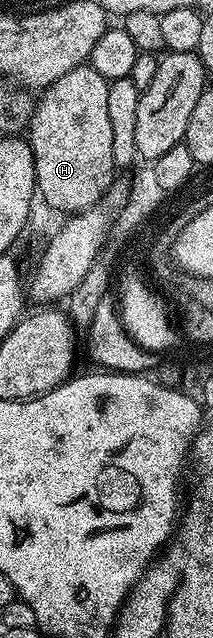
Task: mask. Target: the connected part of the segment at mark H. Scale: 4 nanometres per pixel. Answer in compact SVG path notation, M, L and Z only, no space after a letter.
M84 63L77 66L73 71L69 71L65 75L61 75L61 79L57 79L46 89L42 90L41 96L38 98L35 106L35 113L31 116L31 124L29 126L29 144L31 146L31 154L35 160L35 188L39 189L45 195L45 203L55 208L59 215L74 215L84 213L85 210L92 208L96 204L95 201L107 188L111 185L111 180L115 177L117 166L113 159L113 130L109 128L109 91L107 86L109 81L97 73L90 64Z

